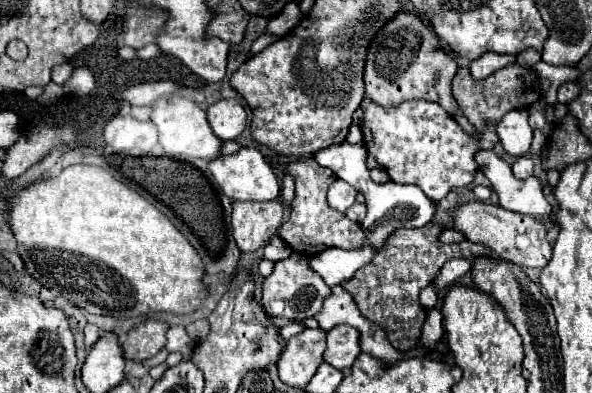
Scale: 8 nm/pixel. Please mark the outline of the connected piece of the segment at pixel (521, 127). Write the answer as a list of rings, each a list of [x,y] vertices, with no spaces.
[[[510,110],[496,128],[502,148],[512,156],[524,156],[530,150],[532,128],[528,124],[528,110]]]

